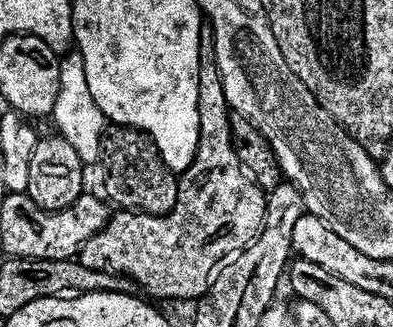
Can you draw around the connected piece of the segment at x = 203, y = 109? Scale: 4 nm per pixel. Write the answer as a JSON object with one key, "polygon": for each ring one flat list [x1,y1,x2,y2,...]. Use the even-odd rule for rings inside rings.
{"polygon":[[208,25,200,29,198,108,200,137,196,157,189,169,181,172,180,190,174,208,167,215,115,210,110,222,88,237,76,256,78,262,88,269,125,275,141,290,143,287,147,296,155,295,150,296,155,300,201,299,210,288,210,280,220,264,245,249,266,220,267,192,257,187,242,170,232,145,232,112,224,97,224,85,216,65,214,38]]}

